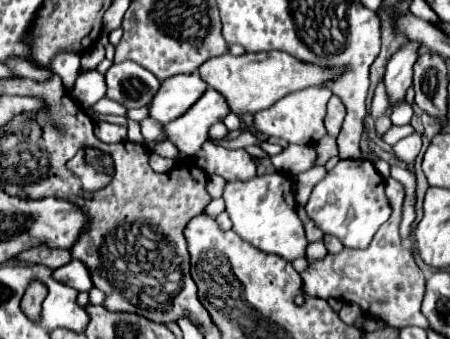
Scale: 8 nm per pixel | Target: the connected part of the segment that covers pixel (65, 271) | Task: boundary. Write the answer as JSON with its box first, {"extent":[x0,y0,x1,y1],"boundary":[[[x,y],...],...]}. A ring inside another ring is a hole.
{"extent":[54,259,94,291],"boundary":[[[72,259],[68,265],[56,269],[54,271],[54,279],[62,281],[64,285],[74,287],[76,291],[90,291],[94,287],[94,283],[90,281],[90,271],[78,259]]]}

